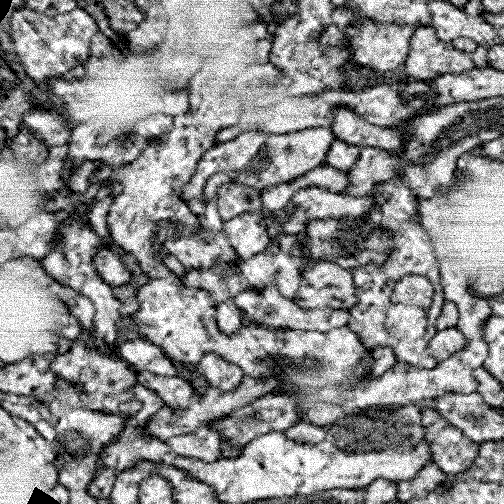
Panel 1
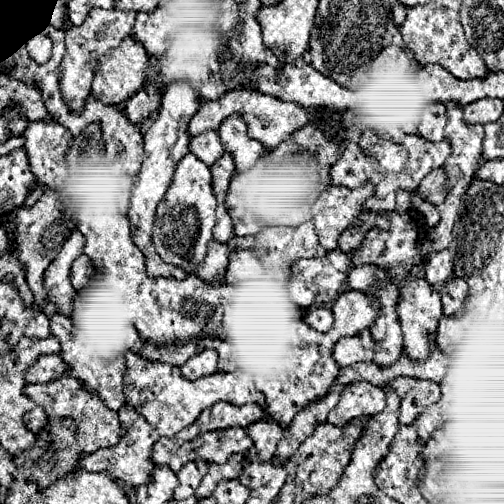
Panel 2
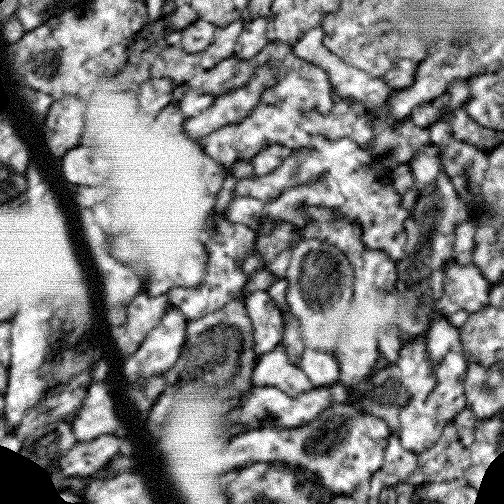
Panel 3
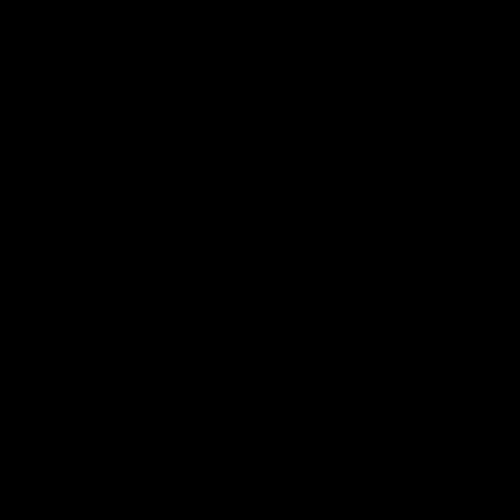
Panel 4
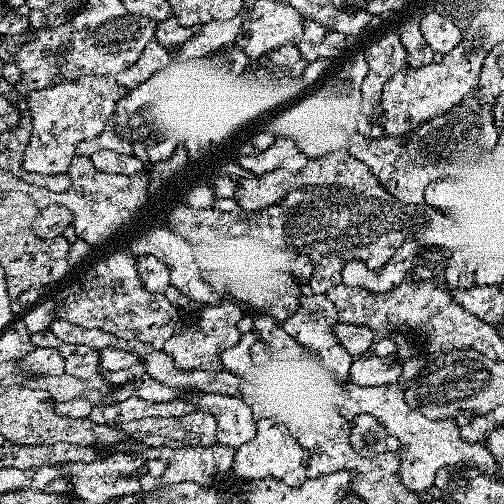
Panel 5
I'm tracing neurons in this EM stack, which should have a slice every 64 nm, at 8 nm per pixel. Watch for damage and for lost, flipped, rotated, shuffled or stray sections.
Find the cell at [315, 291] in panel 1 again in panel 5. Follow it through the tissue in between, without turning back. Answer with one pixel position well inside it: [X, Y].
[354, 275]

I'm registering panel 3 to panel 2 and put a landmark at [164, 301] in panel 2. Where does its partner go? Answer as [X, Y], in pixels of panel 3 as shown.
[327, 205]

